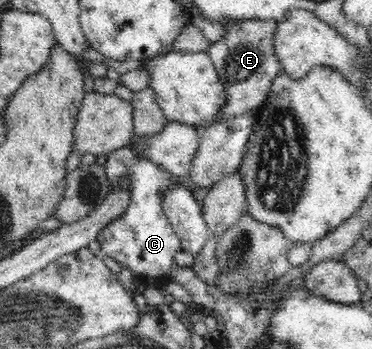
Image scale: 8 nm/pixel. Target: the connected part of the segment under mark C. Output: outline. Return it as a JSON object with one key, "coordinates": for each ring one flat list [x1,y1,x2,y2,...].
{"coordinates":[[130,146,111,151,105,163,105,174,111,189,119,188,124,177,131,180,131,203,123,215,109,223,97,237,100,243,101,256,112,257,123,267,128,267,139,281,153,279,157,285,167,282,171,269,175,266,175,255,182,251,181,239,162,211,161,195,173,187,181,178,174,177,147,158,139,158]]}

